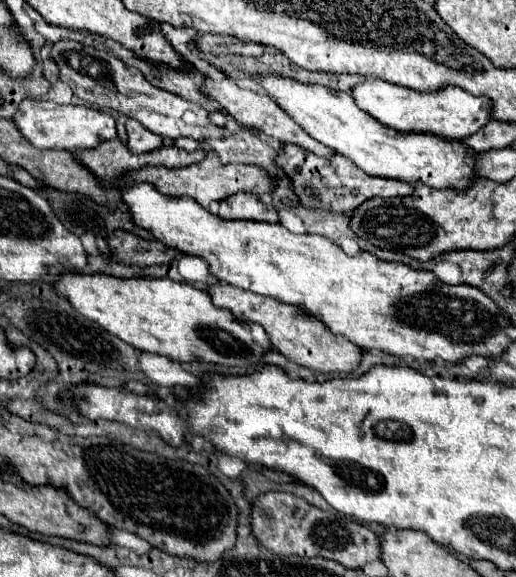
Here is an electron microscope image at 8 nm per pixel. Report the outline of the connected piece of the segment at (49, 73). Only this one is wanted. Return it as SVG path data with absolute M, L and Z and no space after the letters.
M50 58L50 60L46 60L44 62L44 78L50 82L50 84L56 84L60 78L58 78L58 66L56 66L56 62Z

